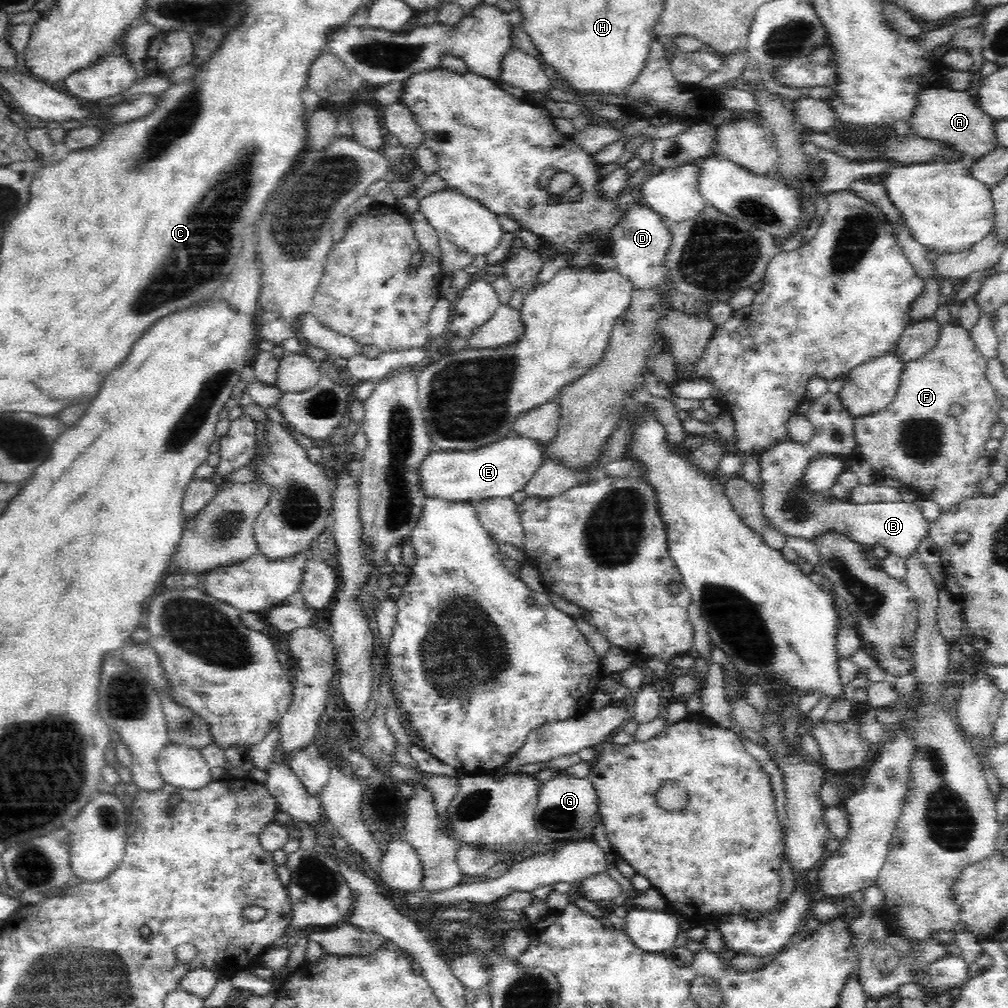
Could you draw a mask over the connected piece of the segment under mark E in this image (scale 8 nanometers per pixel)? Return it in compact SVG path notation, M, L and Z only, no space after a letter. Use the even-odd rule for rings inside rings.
M508 437L500 439L498 442L477 448L476 450L451 450L442 451L434 449L422 460L420 466L420 481L422 481L422 491L425 498L446 498L453 502L462 500L477 508L484 500L492 498L512 497L514 492L524 490L524 486L530 482L534 472L542 466L546 459L544 443L530 437Z

